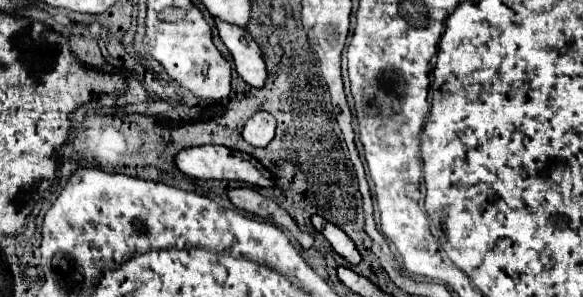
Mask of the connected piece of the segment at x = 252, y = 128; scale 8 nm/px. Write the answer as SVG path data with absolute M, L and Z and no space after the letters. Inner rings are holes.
M257 112L253 118L247 120L243 128L243 138L247 144L263 148L273 140L275 128L277 128L277 122L269 112Z

